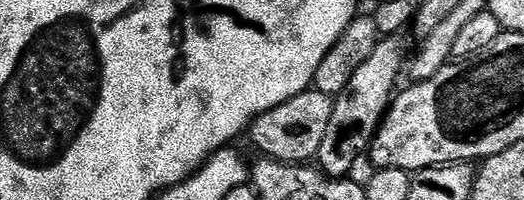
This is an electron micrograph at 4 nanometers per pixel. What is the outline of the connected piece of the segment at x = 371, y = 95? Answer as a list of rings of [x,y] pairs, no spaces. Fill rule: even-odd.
[[[410,34],[389,35],[380,38],[373,53],[352,75],[352,80],[335,99],[335,108],[330,118],[329,129],[321,143],[317,156],[318,170],[330,179],[346,179],[351,170],[359,163],[359,158],[366,156],[371,149],[371,142],[391,108],[391,101],[400,86],[399,74],[404,74],[405,64],[412,54]]]

